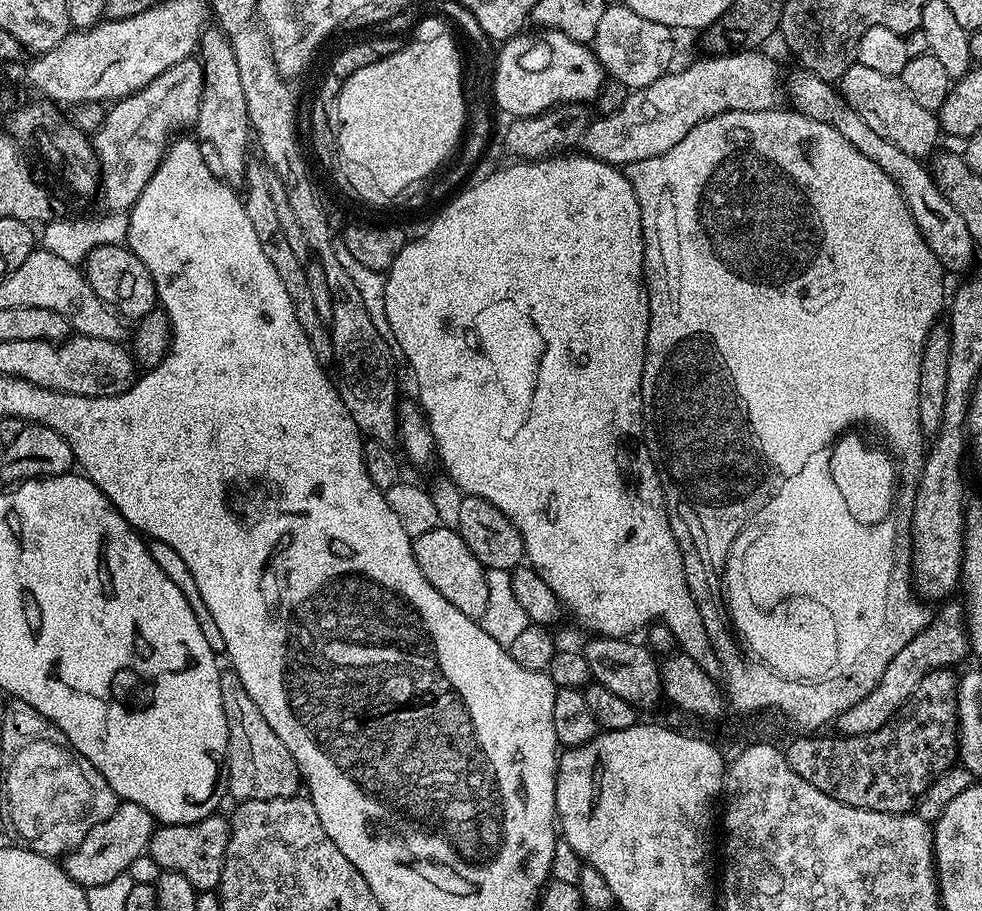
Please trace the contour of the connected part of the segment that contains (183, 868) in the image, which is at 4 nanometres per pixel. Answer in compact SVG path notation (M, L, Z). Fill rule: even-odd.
M213 814L189 824L160 824L148 843L148 856L161 870L183 874L197 893L208 894L211 888L219 889L230 827L229 817L220 815Z

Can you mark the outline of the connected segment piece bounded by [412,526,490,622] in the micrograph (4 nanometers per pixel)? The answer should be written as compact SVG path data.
M441 526L430 530L430 534L415 537L412 549L426 582L430 582L430 586L434 586L434 590L438 590L446 602L458 606L466 618L479 622L482 614L486 614L486 601L490 595L490 590L486 587L486 570L478 558L470 554L470 546L462 542L455 527Z

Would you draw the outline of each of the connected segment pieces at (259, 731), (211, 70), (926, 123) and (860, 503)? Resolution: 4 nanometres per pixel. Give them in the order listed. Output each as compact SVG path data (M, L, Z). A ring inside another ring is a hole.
M231 670L220 673L220 689L222 690L222 706L226 710L228 723L228 762L226 765L226 788L233 796L233 801L273 800L297 795L302 788L302 777L290 750L270 730L270 722L262 718L262 710L246 694L246 686L242 686L242 678Z
M219 26L205 27L200 35L198 60L204 73L204 89L198 106L198 118L194 125L194 132L197 132L195 135L203 141L211 155L212 152L216 155L214 164L220 179L233 186L243 185L246 165L250 160L248 157L250 125L246 110L246 94L242 78L238 78L238 62L234 62L234 50Z
M857 62L850 65L846 74L842 74L838 81L838 91L844 101L863 118L866 126L874 130L874 134L882 134L886 142L894 142L898 150L906 150L906 154L921 158L928 158L928 155L931 157L937 151L936 143L939 142L940 136L942 137L937 113L924 109L910 95L910 90L906 90L899 76L882 74Z
M855 430L848 440L837 445L836 452L824 452L824 468L828 468L824 476L828 476L828 484L836 488L844 512L848 512L856 524L872 524L872 520L880 520L880 516L888 512L888 496L892 496L892 464L888 464L880 452L872 452L872 442L861 436Z

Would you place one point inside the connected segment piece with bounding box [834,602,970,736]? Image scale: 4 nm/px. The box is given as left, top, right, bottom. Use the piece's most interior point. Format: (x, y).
(944, 642)

